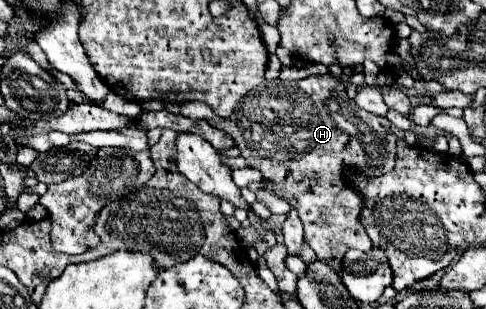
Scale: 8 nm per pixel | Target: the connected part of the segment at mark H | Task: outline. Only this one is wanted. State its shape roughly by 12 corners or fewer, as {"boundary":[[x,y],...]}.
{"boundary":[[339,78],[265,82],[229,118],[295,206],[305,242],[341,274],[373,248],[347,172],[395,168],[405,132],[357,108]]}

